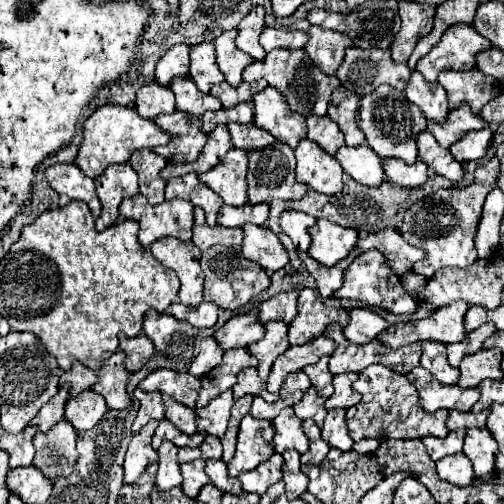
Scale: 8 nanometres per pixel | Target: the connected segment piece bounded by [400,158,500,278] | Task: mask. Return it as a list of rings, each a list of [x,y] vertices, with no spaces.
[[[492,158],[488,164],[478,166],[474,172],[474,182],[466,188],[440,188],[432,196],[426,196],[424,200],[418,200],[408,208],[402,222],[402,236],[412,246],[422,246],[428,256],[422,262],[416,262],[412,270],[416,274],[422,274],[426,278],[432,278],[440,268],[466,268],[478,260],[476,246],[474,246],[474,234],[480,222],[482,204],[490,190],[496,188],[496,180],[500,174],[500,160]]]

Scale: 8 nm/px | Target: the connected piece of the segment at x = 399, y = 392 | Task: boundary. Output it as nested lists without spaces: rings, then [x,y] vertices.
[[[372,364],[360,378],[354,382],[354,390],[362,394],[362,402],[358,406],[348,408],[346,422],[352,434],[352,440],[362,438],[376,438],[376,440],[390,440],[390,438],[424,438],[424,436],[446,436],[450,430],[446,426],[448,410],[438,410],[434,414],[424,412],[420,408],[420,396],[410,380],[404,374],[392,372],[384,364]]]

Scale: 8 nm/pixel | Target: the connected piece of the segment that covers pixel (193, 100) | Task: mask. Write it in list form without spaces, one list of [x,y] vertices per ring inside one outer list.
[[[176,78],[170,84],[170,90],[176,94],[176,110],[188,112],[192,116],[202,116],[204,112],[204,93],[196,88],[190,78]]]

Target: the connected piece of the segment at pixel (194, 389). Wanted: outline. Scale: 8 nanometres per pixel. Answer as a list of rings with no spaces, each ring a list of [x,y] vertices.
[[[158,368],[140,382],[140,388],[146,392],[158,390],[162,394],[172,396],[176,402],[194,408],[198,400],[198,392],[200,392],[200,378],[188,372],[174,372],[168,368]]]

